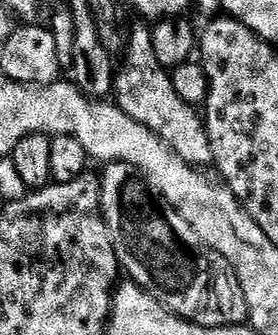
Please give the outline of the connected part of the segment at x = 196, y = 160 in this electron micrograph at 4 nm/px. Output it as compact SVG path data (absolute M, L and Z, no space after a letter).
M148 25L137 26L127 34L127 45L123 51L125 66L118 65L113 80L112 97L120 110L127 112L131 120L137 120L155 136L159 136L187 164L198 168L213 166L213 153L205 124L198 107L187 104L175 92L170 71L159 64L155 48L151 44L152 29Z

